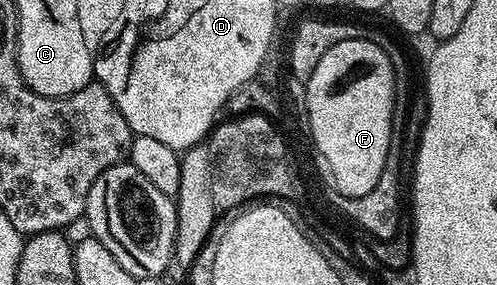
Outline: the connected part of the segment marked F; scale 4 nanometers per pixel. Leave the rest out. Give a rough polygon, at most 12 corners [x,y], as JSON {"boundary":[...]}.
{"boundary":[[346,39],[306,79],[334,187],[365,197],[389,154],[394,69]]}

